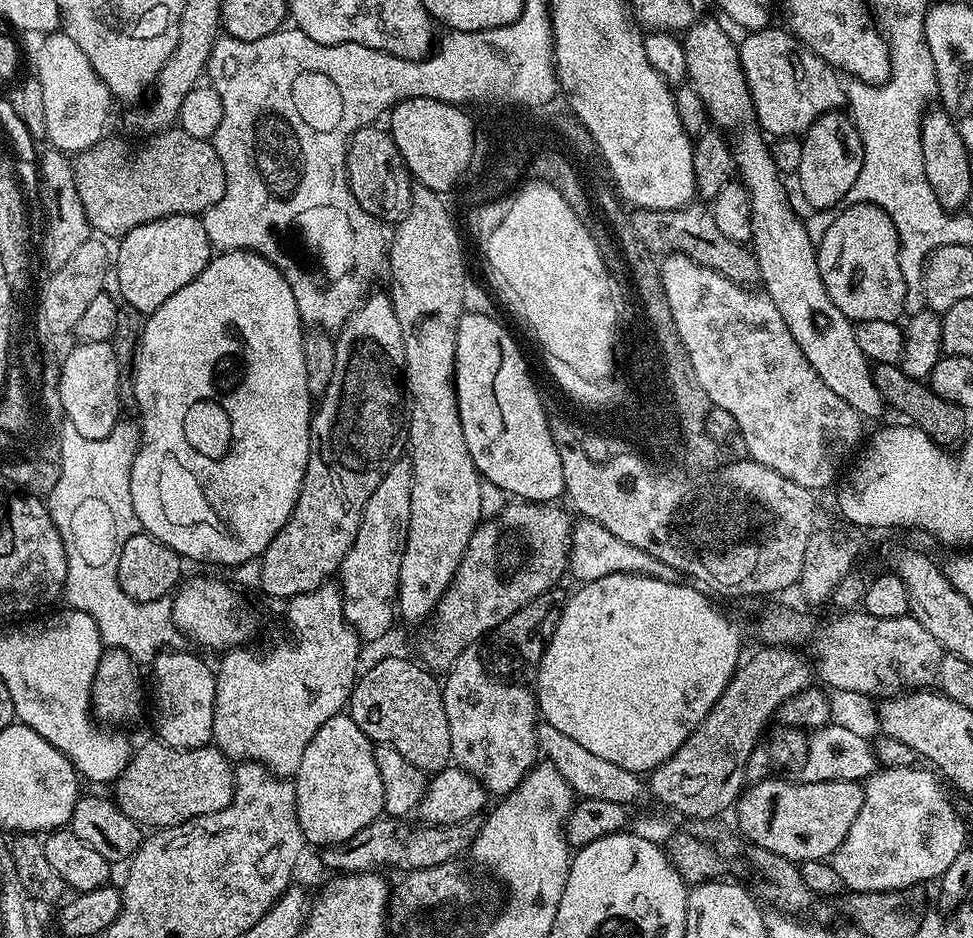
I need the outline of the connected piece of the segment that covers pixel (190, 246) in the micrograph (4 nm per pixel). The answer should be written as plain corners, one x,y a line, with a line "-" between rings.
199,215
146,222
126,233
119,244
120,249
114,252
114,284
116,280
124,295
123,303
141,314
152,313
170,298
170,294
178,294
182,286
194,282
214,255
206,226

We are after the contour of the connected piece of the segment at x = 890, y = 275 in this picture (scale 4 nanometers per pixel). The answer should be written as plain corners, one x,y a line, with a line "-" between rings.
848,204
840,211
816,244
818,270
830,302
853,322
899,321
905,315
906,278
902,278
900,239
894,222
873,204

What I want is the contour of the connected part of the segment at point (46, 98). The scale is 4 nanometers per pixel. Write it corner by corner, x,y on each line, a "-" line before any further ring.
48,34
36,56
35,79
42,82
42,103
46,106
47,143
61,152
79,154
105,139
104,127
112,112
114,97
102,78
82,54
78,42
63,34

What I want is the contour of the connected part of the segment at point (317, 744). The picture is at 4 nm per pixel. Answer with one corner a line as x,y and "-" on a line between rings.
348,714
322,722
318,734
310,738
310,746
302,753
302,766
298,766
294,783
298,822
309,845
346,842
346,838
354,838
358,830
370,826
370,822
381,819
384,812
376,749

